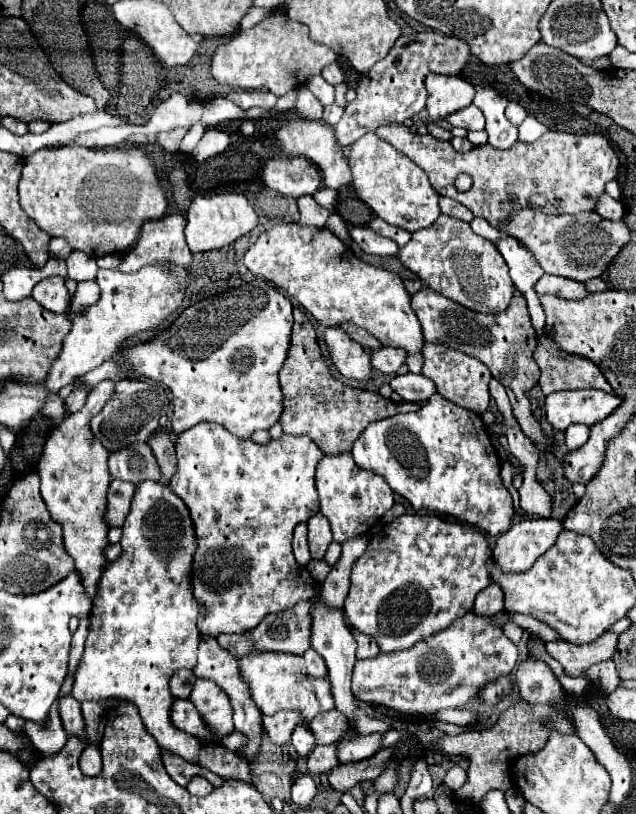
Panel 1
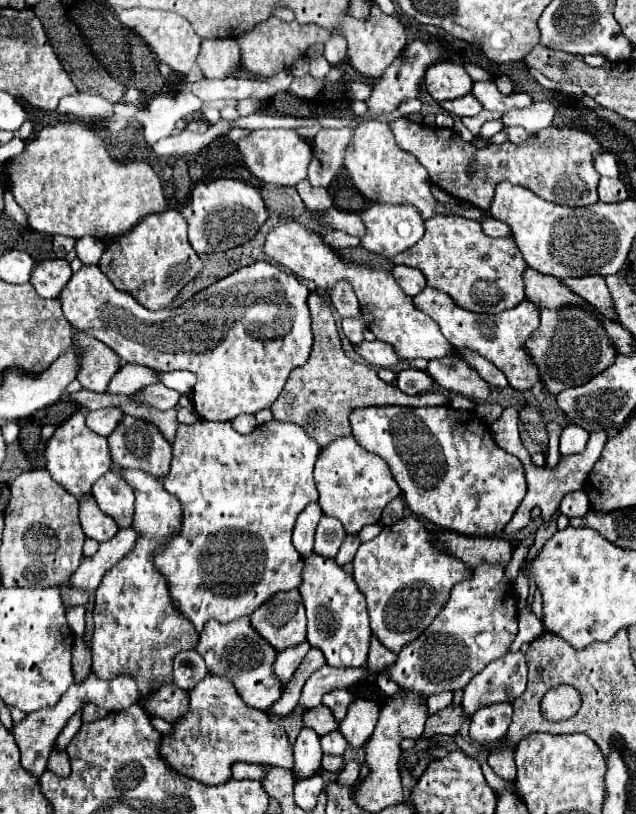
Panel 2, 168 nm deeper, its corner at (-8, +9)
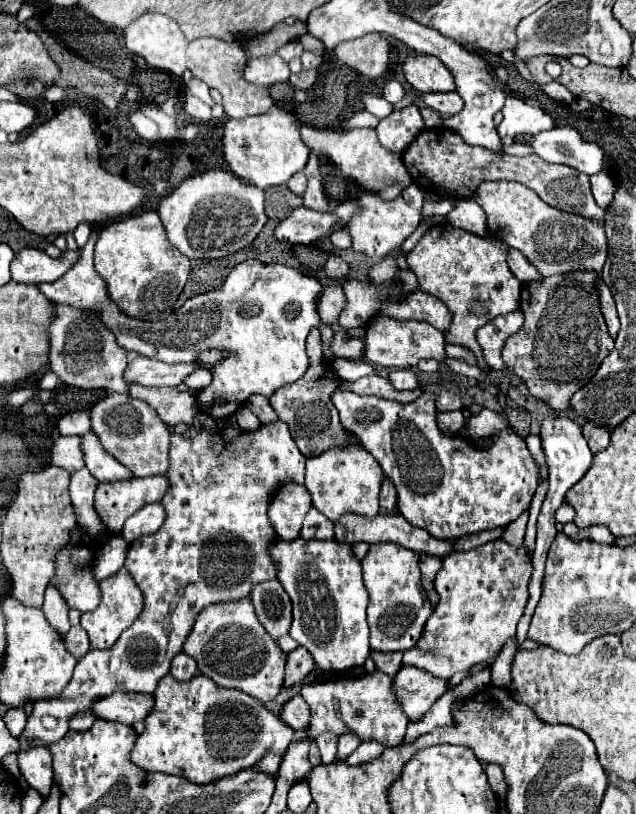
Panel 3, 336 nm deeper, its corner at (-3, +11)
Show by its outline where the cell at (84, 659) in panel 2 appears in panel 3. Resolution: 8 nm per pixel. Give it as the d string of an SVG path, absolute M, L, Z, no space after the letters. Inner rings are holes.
M72 626L70 632L64 636L64 644L66 644L66 650L76 658L80 660L88 650L90 650L90 642L88 642L88 634L82 626Z

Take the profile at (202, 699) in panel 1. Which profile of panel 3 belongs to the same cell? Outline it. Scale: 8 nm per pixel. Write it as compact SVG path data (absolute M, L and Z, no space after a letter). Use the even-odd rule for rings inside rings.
M166 674L152 696L154 708L130 752L130 762L146 772L182 776L194 784L214 782L252 768L268 752L286 750L296 734L256 698L222 688L204 674L196 674L188 682Z

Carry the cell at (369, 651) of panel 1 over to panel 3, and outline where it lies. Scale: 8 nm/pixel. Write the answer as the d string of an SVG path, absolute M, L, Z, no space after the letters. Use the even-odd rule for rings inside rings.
M372 652L370 656L374 658L376 668L382 670L382 672L386 672L388 676L396 676L398 670L402 668L402 652L388 652L388 654L384 654L384 652Z

